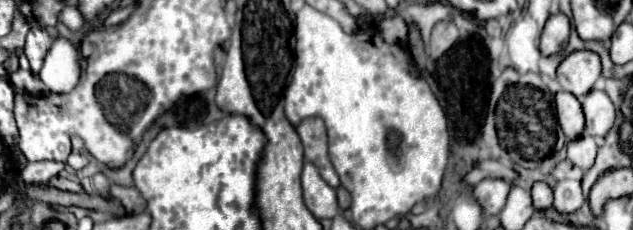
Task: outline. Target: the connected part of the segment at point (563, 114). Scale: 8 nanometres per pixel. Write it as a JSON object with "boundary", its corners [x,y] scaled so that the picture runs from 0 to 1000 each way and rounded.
{"boundary":[[[882,396],[875,413],[878,483],[882,483],[882,535],[888,570],[894,578],[897,613],[910,613],[910,596],[919,596],[923,578],[923,483],[919,448],[897,396]]]}

